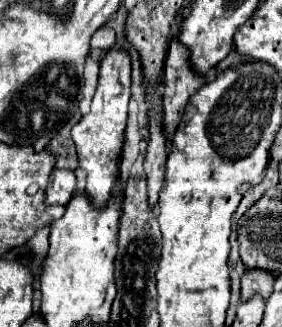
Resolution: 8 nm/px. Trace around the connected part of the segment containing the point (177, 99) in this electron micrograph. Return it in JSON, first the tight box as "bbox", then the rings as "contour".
{"bbox":[163,40,205,142],"contour":[[[171,40],[169,56],[165,60],[163,72],[163,132],[167,142],[173,140],[175,128],[181,122],[183,108],[187,106],[193,92],[205,84],[205,78],[197,76],[189,68],[187,48],[179,46],[179,40]]]}

